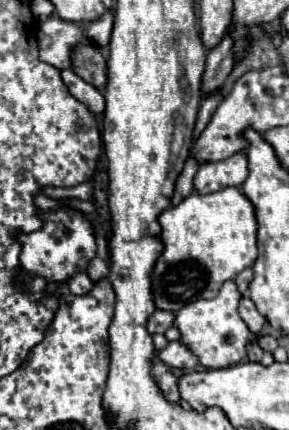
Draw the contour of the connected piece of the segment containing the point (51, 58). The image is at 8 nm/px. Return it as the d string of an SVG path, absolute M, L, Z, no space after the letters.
M49 17L45 23L41 23L37 33L39 59L57 69L71 67L69 51L81 39L83 39L83 29L79 25L61 21L57 17Z

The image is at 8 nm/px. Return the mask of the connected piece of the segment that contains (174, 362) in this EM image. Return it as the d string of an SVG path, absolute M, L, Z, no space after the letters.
M179 341L167 343L165 349L157 351L157 357L171 369L187 369L193 371L197 365L197 357Z

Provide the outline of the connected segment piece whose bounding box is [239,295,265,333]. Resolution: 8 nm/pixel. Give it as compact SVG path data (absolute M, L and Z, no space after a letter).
M243 295L241 301L239 301L239 315L247 323L247 327L251 329L251 333L259 333L261 331L261 327L265 323L265 317L257 311L255 303L247 295Z

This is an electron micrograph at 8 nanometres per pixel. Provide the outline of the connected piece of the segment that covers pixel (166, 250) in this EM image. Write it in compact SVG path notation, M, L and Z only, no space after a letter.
M225 187L217 193L199 195L191 193L177 207L169 207L159 215L163 251L151 273L151 293L157 309L177 313L183 305L197 299L213 299L221 285L235 279L237 273L251 267L257 259L257 221L251 201L237 187Z

